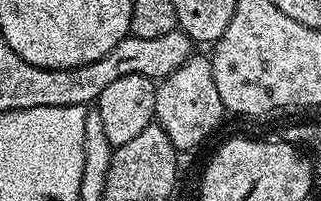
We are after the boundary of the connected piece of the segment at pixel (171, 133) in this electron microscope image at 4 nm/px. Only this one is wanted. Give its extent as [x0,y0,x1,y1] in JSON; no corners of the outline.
[153,56,226,154]

